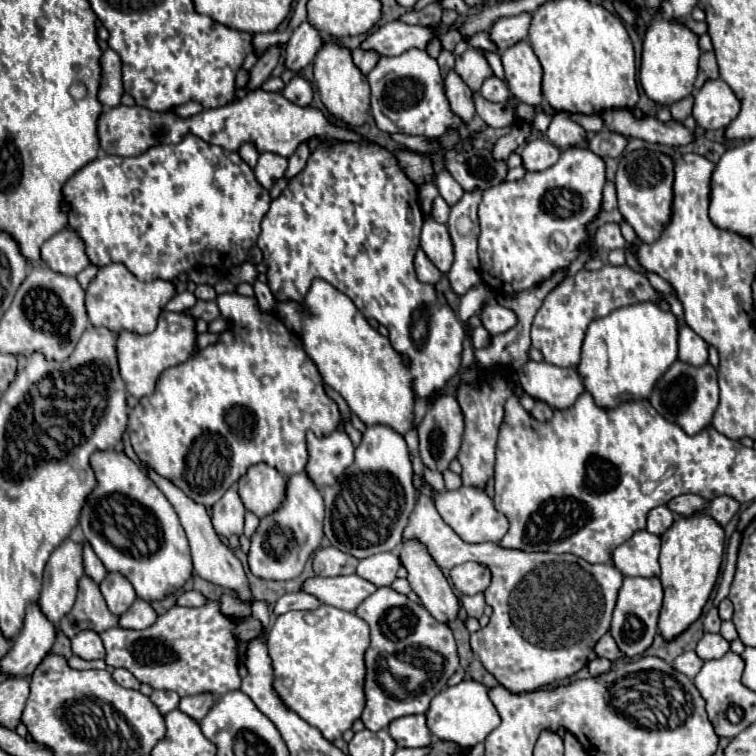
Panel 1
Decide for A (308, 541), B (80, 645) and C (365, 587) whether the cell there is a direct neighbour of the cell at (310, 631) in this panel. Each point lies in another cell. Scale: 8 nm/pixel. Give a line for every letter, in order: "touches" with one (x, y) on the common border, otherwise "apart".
A: apart
B: apart
C: touches (338, 607)

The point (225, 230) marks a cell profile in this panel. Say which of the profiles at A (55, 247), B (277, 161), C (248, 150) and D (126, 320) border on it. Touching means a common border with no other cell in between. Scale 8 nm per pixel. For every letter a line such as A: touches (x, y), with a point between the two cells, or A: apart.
A: touches (81, 242)
B: touches (258, 181)
C: touches (244, 160)
D: touches (134, 274)

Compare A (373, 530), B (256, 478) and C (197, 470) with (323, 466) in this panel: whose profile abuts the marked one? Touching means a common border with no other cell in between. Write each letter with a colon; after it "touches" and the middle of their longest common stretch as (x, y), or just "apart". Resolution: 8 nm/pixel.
A: touches (343, 473)
B: apart
C: touches (317, 436)

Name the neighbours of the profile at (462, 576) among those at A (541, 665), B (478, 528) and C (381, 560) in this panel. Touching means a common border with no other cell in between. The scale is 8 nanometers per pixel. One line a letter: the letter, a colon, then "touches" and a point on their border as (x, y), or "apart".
A: touches (478, 563)
B: apart
C: apart

